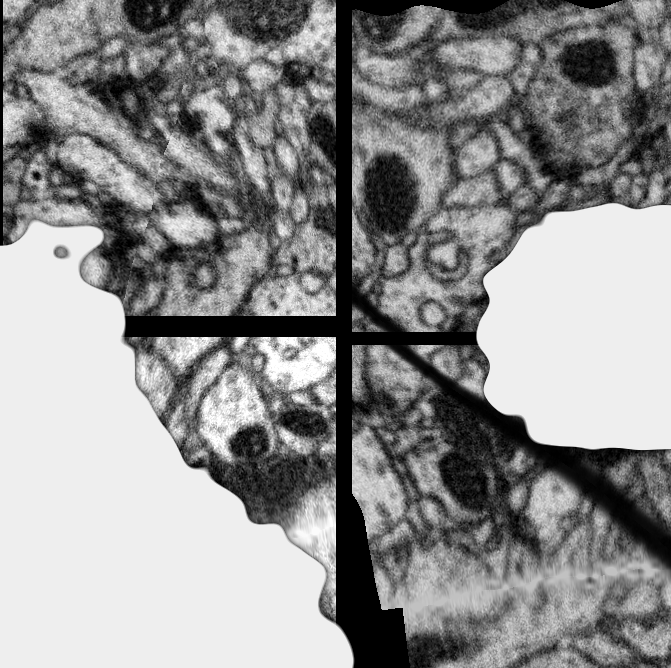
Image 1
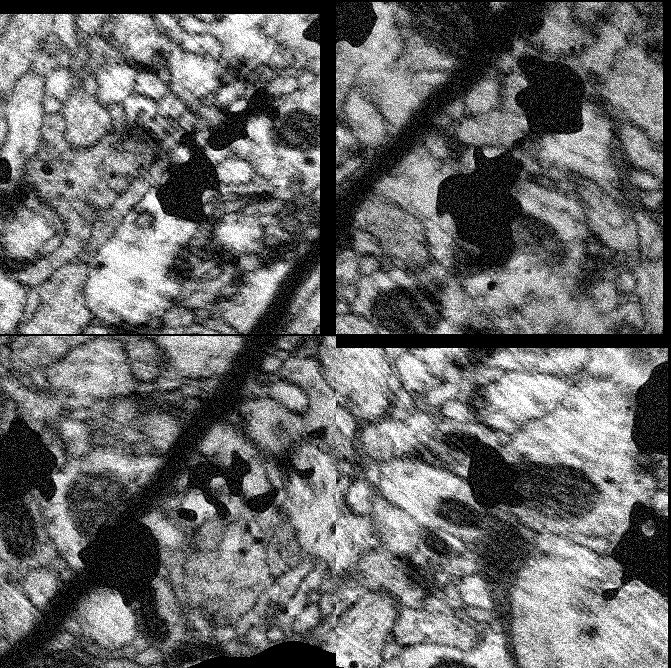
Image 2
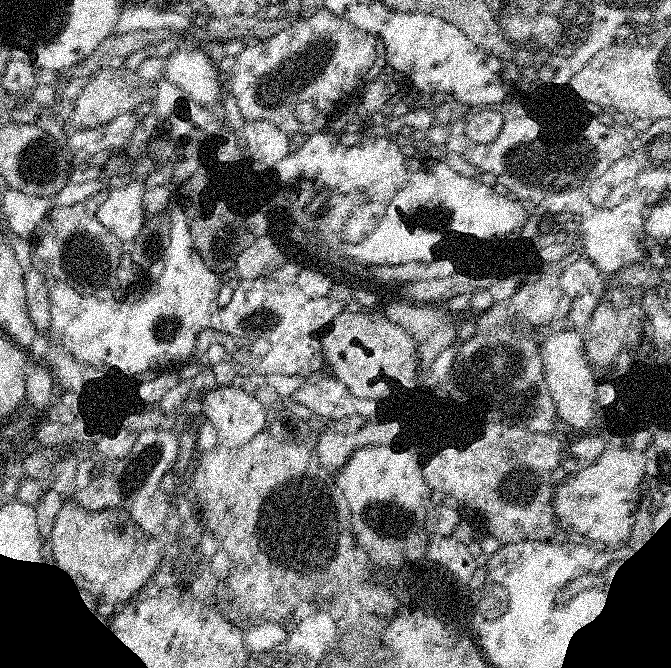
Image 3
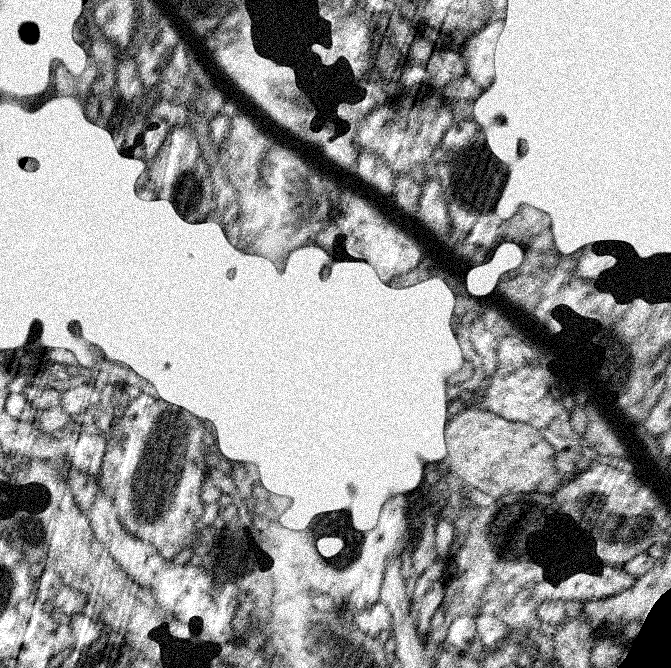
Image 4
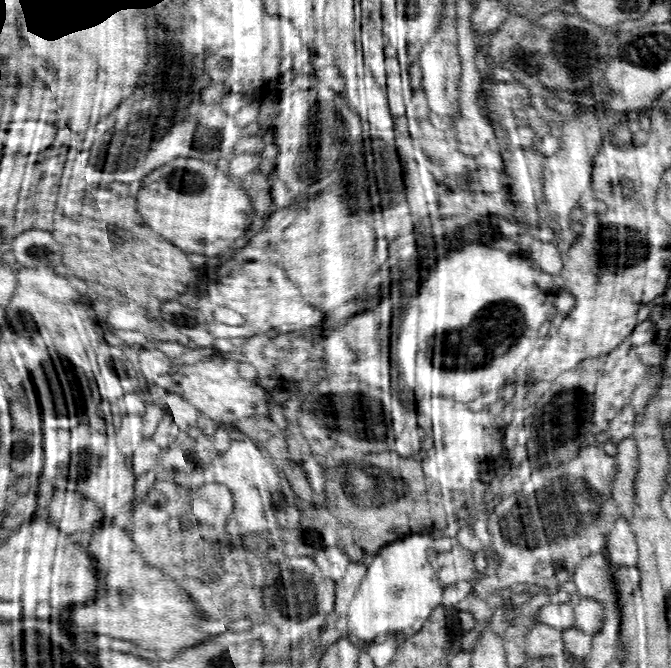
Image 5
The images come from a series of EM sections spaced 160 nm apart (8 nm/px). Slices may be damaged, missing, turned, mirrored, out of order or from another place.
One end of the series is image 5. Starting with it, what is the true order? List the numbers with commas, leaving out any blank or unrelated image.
5, 4, 3, 2, 1

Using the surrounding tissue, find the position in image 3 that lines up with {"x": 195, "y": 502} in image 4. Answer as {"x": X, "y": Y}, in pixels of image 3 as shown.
{"x": 346, "y": 80}

